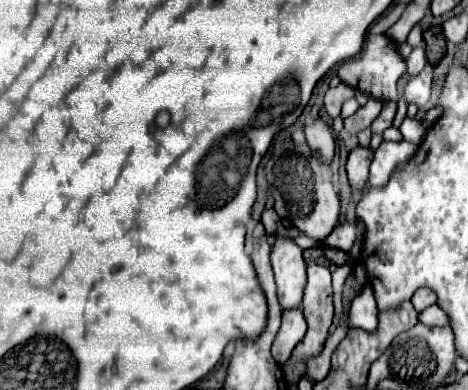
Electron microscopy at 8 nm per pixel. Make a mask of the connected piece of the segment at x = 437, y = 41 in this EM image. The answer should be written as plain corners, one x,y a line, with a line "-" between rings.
431,28
425,32
425,42
427,42
427,60
429,64
437,64
445,56
445,36
439,28

